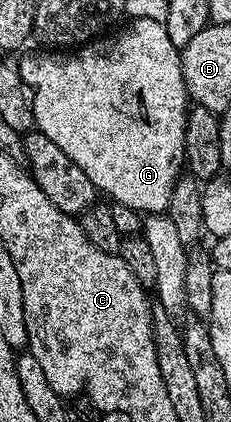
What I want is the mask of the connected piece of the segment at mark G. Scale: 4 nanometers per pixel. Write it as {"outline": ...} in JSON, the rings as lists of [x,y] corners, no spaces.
{"outline":[[[131,18],[127,26],[115,38],[98,36],[93,40],[71,49],[69,52],[42,52],[46,54],[30,54],[23,62],[17,63],[18,72],[22,77],[27,91],[32,92],[32,107],[34,112],[34,125],[44,136],[66,152],[80,168],[98,192],[107,194],[111,203],[126,206],[129,210],[137,210],[143,215],[160,214],[169,207],[170,193],[176,180],[183,173],[186,149],[184,148],[184,132],[186,131],[186,111],[188,109],[188,95],[186,85],[182,79],[182,55],[179,47],[168,40],[165,25],[156,20]]]}

